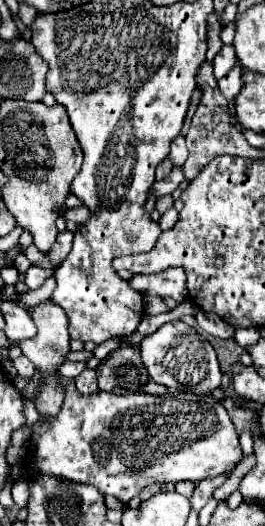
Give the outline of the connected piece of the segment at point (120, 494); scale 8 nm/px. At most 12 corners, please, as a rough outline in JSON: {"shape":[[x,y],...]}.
{"shape":[[80,395],[32,425],[34,465],[128,503],[242,459],[210,395]]}

